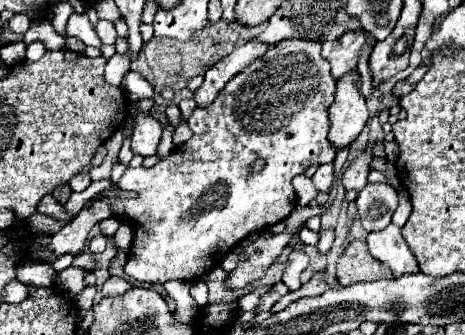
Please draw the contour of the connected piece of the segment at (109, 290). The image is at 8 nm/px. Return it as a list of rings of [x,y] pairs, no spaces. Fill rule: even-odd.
[[[111,276],[105,286],[103,286],[103,296],[117,296],[117,294],[125,294],[127,290],[131,290],[133,284],[127,282],[125,278],[119,276]]]

